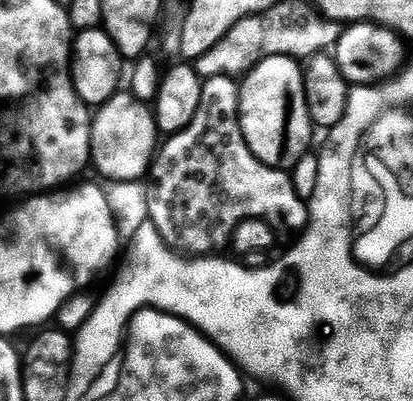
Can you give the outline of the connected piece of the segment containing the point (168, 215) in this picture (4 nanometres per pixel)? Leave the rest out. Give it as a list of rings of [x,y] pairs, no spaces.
[[[218,76],[203,81],[201,104],[193,122],[185,130],[174,133],[167,145],[158,149],[163,164],[152,163],[149,169],[148,192],[149,223],[154,226],[168,248],[191,258],[207,258],[231,239],[231,231],[246,220],[265,220],[276,233],[302,233],[307,226],[308,201],[302,200],[294,189],[292,177],[284,169],[270,168],[260,162],[249,150],[239,125],[240,85],[230,76]]]

